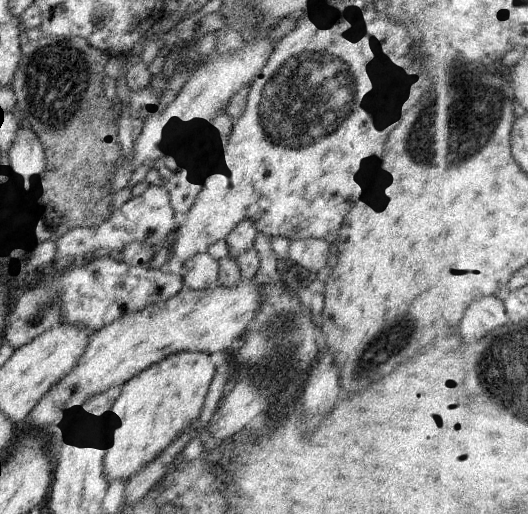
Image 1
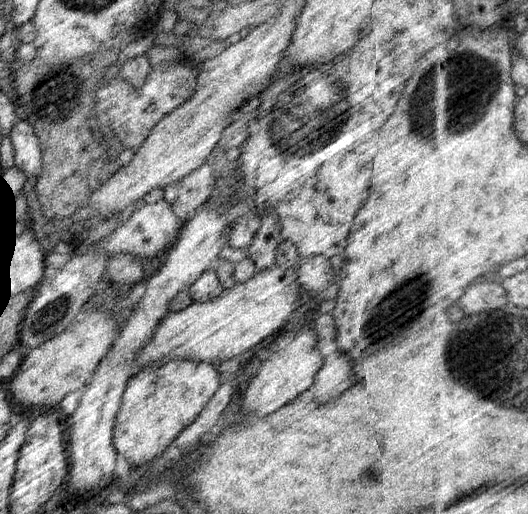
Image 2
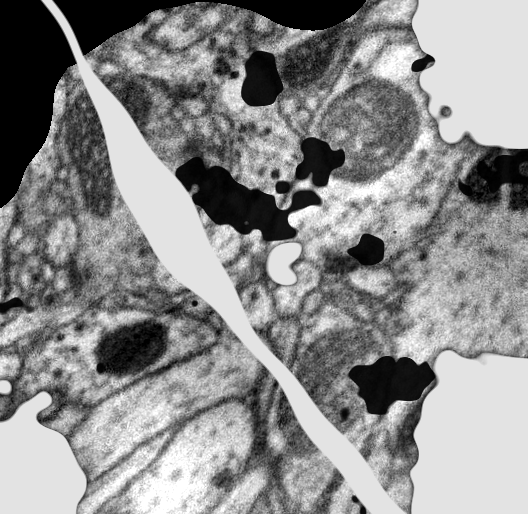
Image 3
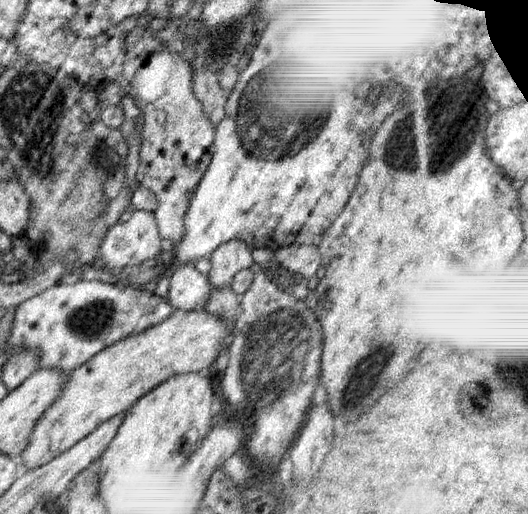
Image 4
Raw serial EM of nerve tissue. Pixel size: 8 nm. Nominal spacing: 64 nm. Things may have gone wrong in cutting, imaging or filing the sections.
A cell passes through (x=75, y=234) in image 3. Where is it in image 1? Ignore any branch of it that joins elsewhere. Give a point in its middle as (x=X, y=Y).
(x=27, y=162)

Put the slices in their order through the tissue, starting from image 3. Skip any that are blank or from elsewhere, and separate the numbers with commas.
3, 4, 1, 2

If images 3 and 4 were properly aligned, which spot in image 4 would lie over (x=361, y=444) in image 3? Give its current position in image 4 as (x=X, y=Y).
(x=301, y=420)

